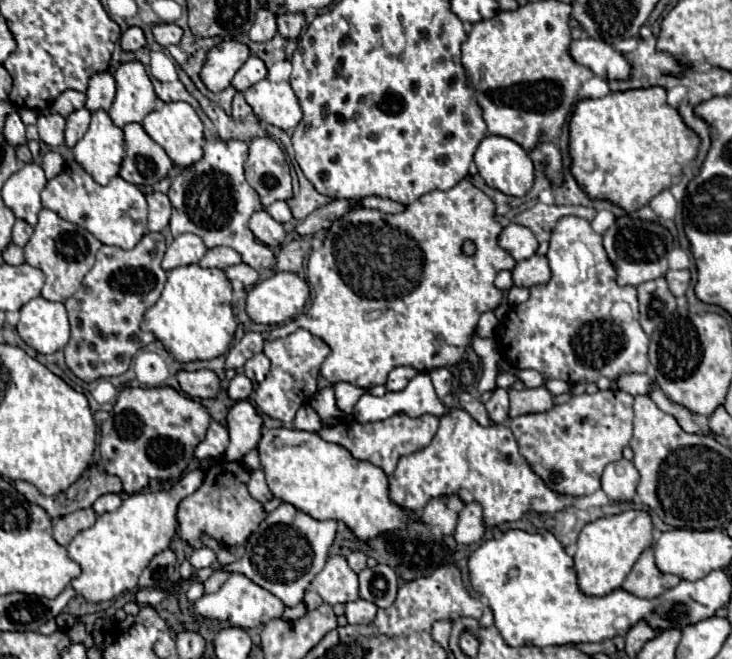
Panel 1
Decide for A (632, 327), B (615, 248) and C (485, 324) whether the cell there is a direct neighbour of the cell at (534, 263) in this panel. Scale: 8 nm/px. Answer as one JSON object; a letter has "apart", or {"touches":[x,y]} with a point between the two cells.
{"A":{"touches":[551,274]},"B":"apart","C":"apart"}

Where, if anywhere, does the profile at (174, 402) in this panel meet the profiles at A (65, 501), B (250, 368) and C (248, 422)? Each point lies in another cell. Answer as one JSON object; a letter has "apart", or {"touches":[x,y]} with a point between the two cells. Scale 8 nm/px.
{"A":{"touches":[112,474]},"B":"apart","C":"apart"}

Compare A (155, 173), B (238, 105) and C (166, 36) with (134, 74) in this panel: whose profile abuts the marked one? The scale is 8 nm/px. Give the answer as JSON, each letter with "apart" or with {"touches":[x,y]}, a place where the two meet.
{"A":{"touches":[132,122]},"B":"apart","C":"apart"}

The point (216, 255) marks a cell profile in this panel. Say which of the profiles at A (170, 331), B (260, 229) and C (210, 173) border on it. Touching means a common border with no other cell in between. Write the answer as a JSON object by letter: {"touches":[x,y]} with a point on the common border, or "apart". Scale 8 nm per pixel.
{"A":{"touches":[210,267]},"B":"apart","C":{"touches":[231,248]}}

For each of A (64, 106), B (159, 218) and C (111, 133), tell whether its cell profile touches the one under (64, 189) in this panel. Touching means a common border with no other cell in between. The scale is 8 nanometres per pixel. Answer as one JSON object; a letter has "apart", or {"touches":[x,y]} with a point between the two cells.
{"A":"apart","B":{"touches":[148,212]},"C":{"touches":[92,176]}}

